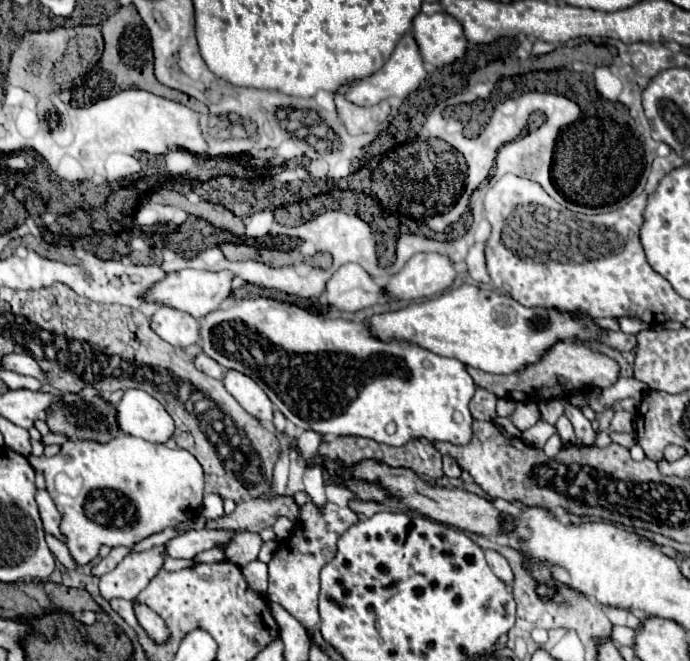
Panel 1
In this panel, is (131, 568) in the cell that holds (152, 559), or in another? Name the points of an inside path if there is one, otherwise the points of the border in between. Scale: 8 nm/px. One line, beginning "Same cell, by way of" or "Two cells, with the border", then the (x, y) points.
Same cell, by way of (141, 563)

